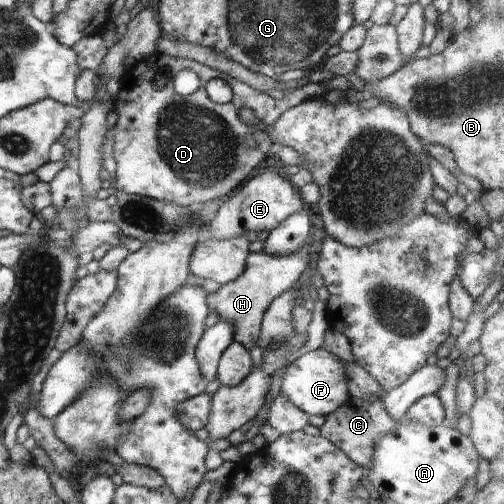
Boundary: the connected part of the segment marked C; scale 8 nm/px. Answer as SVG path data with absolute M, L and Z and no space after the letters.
M384 393L376 394L370 399L356 399L350 398L343 405L340 405L338 409L331 412L327 417L324 425L321 429L321 436L327 438L336 448L344 451L344 454L348 455L350 460L353 460L356 464L359 464L362 468L369 469L372 464L375 444L386 433L390 432L394 428L395 420L388 414L385 409L383 399Z

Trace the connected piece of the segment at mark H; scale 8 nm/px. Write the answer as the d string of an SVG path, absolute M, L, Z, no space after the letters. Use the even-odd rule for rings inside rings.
M307 244L299 251L289 255L269 255L264 251L250 253L246 259L244 272L220 286L207 298L209 310L216 312L218 318L233 326L233 340L240 343L246 350L257 345L261 322L270 303L280 294L292 289L309 260Z

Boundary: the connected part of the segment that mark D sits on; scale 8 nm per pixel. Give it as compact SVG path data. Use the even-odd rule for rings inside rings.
M154 53L143 61L137 61L134 66L126 68L120 76L120 92L114 98L114 110L118 114L116 120L116 133L112 144L113 156L116 161L116 176L113 190L124 191L131 195L144 195L148 198L177 204L181 207L194 207L200 203L221 201L230 195L234 188L242 185L248 174L262 161L270 160L270 146L273 144L270 135L256 126L247 126L240 120L239 112L242 108L250 108L256 118L261 120L266 127L289 108L304 102L312 97L324 94L322 83L300 83L294 92L289 93L281 100L276 100L268 93L254 90L251 86L232 78L221 70L210 68L199 62L174 58L162 53ZM193 70L201 80L200 88L194 94L180 96L173 88L173 74L178 71ZM211 78L223 78L230 85L233 98L225 104L212 101L206 94L205 85ZM154 80L164 80L164 88L154 88ZM252 136L256 146L246 144L246 138Z

